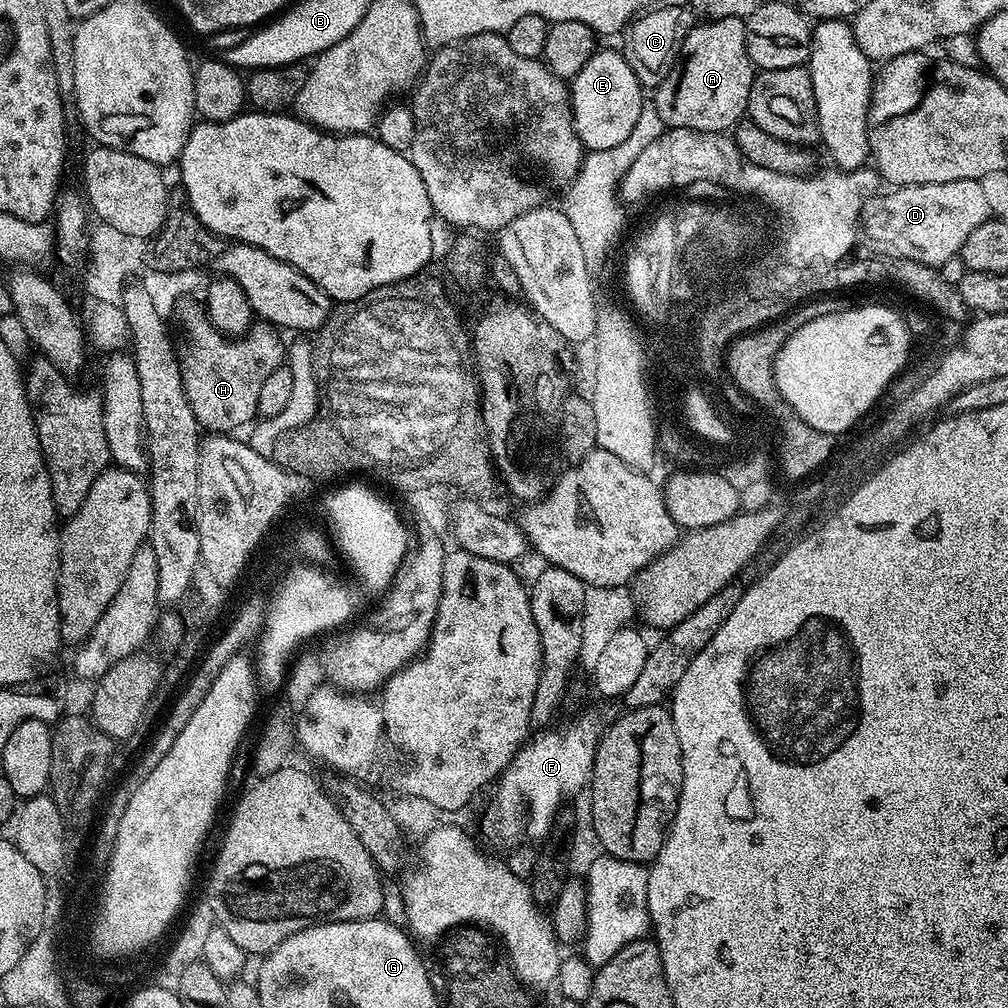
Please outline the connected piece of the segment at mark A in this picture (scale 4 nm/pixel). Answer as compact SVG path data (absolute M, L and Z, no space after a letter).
M738 16L700 23L688 31L680 47L678 67L655 89L654 106L668 128L727 133L745 119L748 111L754 79L754 65L746 50L748 26Z

